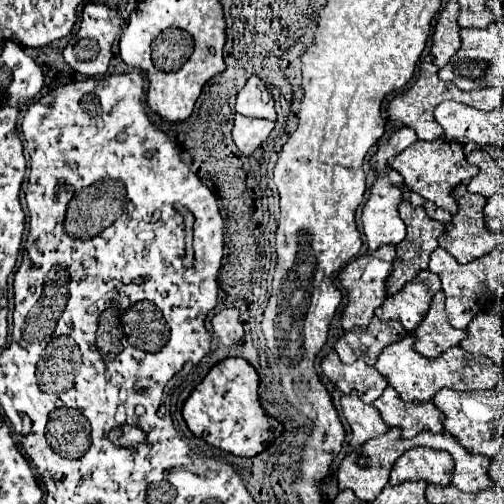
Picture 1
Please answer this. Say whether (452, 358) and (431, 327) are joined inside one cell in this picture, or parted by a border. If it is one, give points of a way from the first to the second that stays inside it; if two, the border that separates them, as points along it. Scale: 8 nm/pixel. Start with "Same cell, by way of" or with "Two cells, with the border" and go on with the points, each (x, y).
Two cells, with the border (414, 332), (416, 335), (415, 349), (421, 355), (428, 358), (438, 357), (443, 351), (447, 351), (447, 349), (455, 345), (460, 345)

